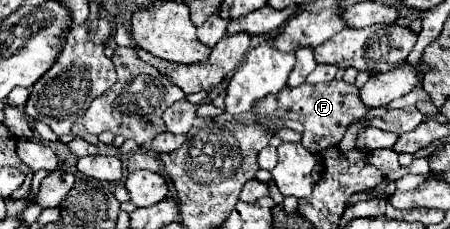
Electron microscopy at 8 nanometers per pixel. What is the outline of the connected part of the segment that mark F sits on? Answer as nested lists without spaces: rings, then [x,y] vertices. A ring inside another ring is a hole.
[[[331,80],[327,84],[301,84],[297,88],[283,88],[279,94],[271,94],[271,98],[263,98],[259,106],[255,106],[253,112],[257,114],[283,114],[287,120],[297,120],[305,126],[301,144],[313,152],[319,154],[327,146],[335,146],[341,142],[343,134],[347,132],[349,124],[357,118],[365,116],[367,108],[359,102],[359,90],[355,84],[347,84],[345,80]]]

